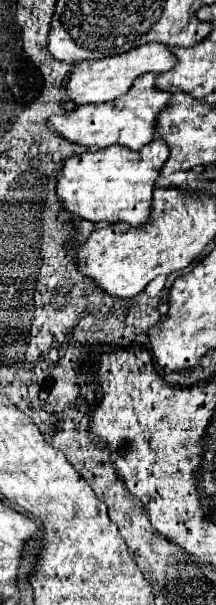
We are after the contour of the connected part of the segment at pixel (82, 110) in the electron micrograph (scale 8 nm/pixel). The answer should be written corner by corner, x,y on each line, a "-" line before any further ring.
143,74
133,82
133,88
129,94
123,94
121,98
115,98
113,102
103,104
85,104
77,106
77,110
69,116
51,116
49,126
51,130
57,130
61,136
65,136
71,142
77,142
87,148
107,148
111,144
127,146
129,150
141,150
149,142
155,140
157,134
157,118
167,108
171,94
165,90
159,90
155,86
155,74

